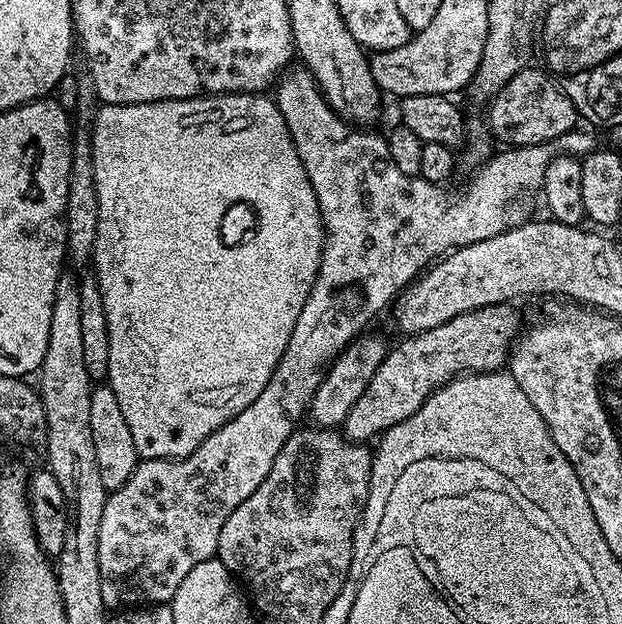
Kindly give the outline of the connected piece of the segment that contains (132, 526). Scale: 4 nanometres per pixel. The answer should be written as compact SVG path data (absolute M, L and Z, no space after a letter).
M295 67L289 68L279 78L275 89L274 100L280 108L282 119L286 119L286 127L290 131L290 139L298 151L298 159L302 159L302 167L310 179L310 187L314 187L314 195L318 199L318 207L320 208L320 218L324 224L324 250L320 256L318 275L314 279L314 287L310 291L310 295L298 315L298 323L294 323L294 331L290 331L290 343L286 343L286 351L282 355L278 367L270 375L266 387L262 387L262 395L258 395L258 399L254 399L254 403L250 403L242 412L234 415L234 419L230 419L222 427L218 427L218 431L211 433L189 457L183 459L141 460L140 464L136 466L134 475L130 475L130 479L126 479L124 486L120 489L111 490L107 494L105 510L102 513L101 530L98 531L98 567L100 568L102 599L108 607L114 606L116 600L120 600L122 603L121 606L124 607L140 607L145 603L171 602L172 597L178 591L178 587L181 586L186 575L194 570L194 567L198 566L198 563L216 557L218 535L222 535L222 523L226 523L226 519L230 519L230 515L234 515L237 507L242 503L246 503L246 499L250 499L250 495L254 495L254 491L258 491L262 479L266 479L266 475L270 475L270 471L274 467L274 459L278 459L278 451L282 451L286 439L290 439L290 435L296 432L298 426L301 424L300 416L303 413L305 416L309 412L312 397L316 394L316 388L319 387L320 380L324 378L326 366L335 361L336 356L350 342L361 336L371 326L368 324L388 304L389 308L399 298L400 294L437 259L461 245L478 243L482 239L494 239L494 235L502 235L514 227L526 224L530 219L528 204L532 201L532 192L535 189L537 192L543 186L546 167L550 163L552 156L554 156L553 146L548 143L508 147L503 150L505 153L500 153L500 151L493 152L492 156L469 176L473 177L469 179L468 185L462 186L457 193L447 193L447 188L444 185L435 185L424 177L411 177L410 175L406 175L406 171L398 171L398 167L394 167L394 159L390 159L387 140L381 134L379 137L376 133L368 133L372 131L369 131L367 128L357 127L355 124L343 121L326 103L322 91L316 86L316 80L312 78L312 73L309 69L303 67L297 67L297 69Z

